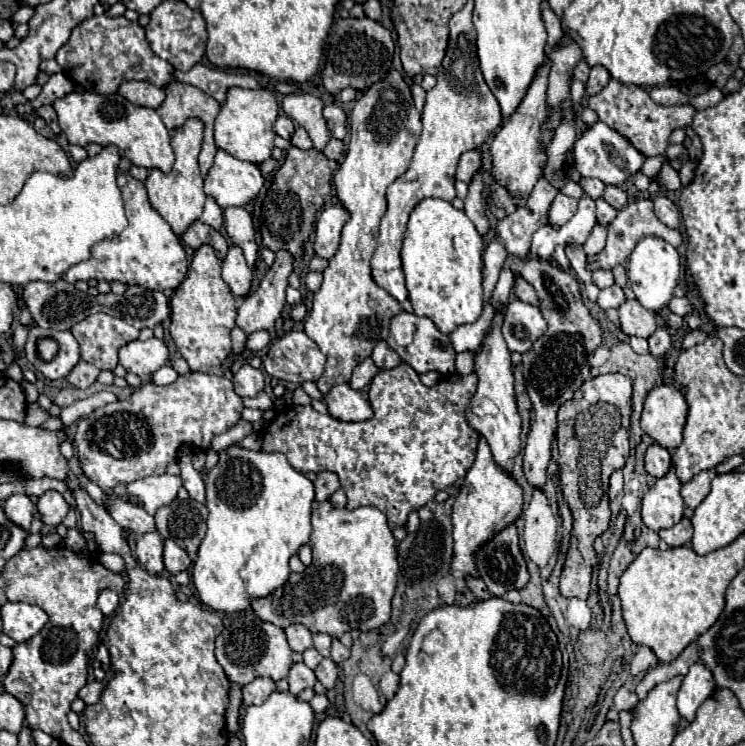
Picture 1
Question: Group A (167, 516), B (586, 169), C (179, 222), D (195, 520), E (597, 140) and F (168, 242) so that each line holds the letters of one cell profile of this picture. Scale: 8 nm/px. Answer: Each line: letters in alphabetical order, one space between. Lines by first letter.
A D
B E
C
F

